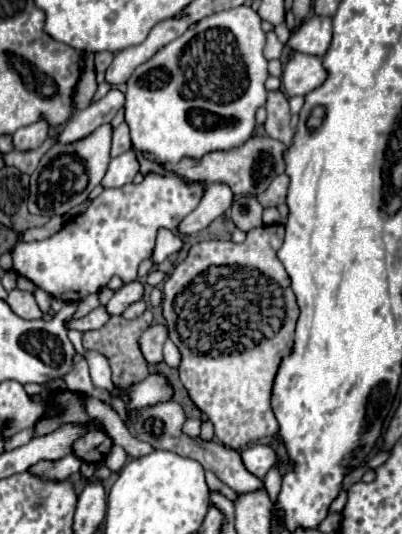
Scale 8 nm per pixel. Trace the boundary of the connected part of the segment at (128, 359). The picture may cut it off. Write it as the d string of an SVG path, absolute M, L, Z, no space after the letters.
M149 310L135 320L125 320L123 316L111 316L111 320L103 328L83 332L83 348L85 350L97 350L109 360L109 366L113 372L113 384L121 390L123 402L129 402L129 394L127 394L129 388L149 376L149 364L139 350L139 338L149 328L151 320L153 320L153 316Z

